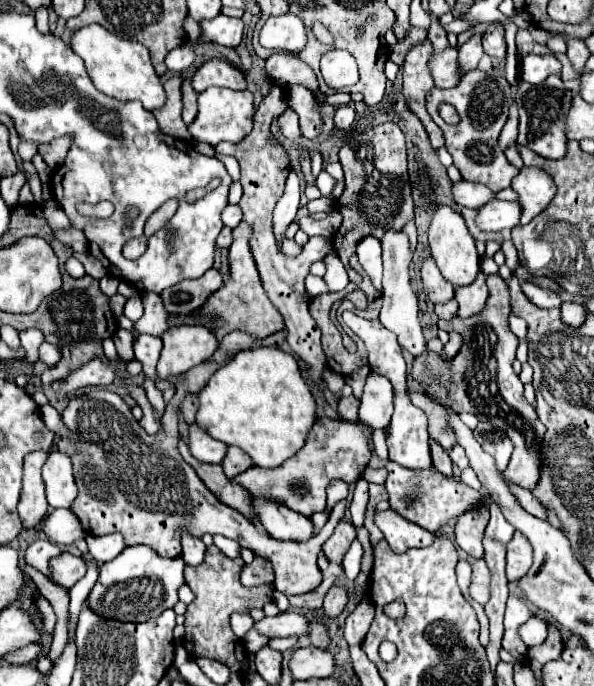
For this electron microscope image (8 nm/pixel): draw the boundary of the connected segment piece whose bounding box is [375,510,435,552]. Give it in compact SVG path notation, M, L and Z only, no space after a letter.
M393 510L377 512L375 524L385 534L385 540L389 542L389 546L395 552L405 552L409 548L423 548L435 540L435 534L423 530L421 526L417 526L405 518L401 518Z

